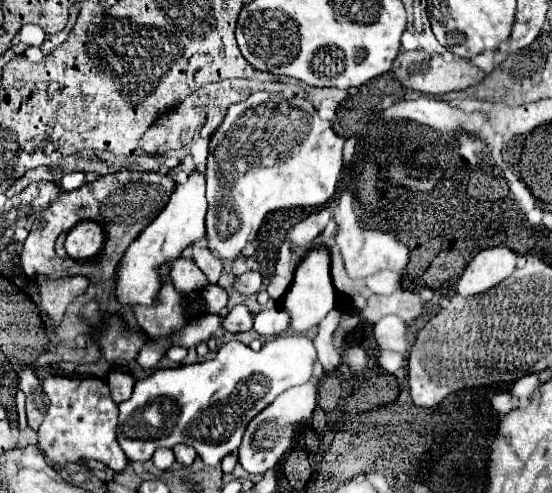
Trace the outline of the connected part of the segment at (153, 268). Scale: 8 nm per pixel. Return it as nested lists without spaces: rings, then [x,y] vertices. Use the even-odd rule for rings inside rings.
[[[197,169],[191,171],[185,183],[175,185],[165,209],[143,229],[141,237],[137,237],[125,251],[119,269],[117,269],[117,297],[123,305],[151,305],[161,287],[157,267],[169,265],[173,259],[181,255],[181,251],[193,241],[205,237],[205,175]]]

